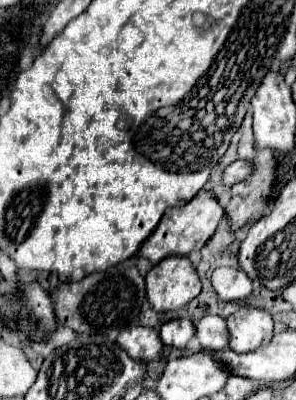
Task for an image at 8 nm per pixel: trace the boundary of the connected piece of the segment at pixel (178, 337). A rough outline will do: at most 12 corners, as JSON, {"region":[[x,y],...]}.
{"region":[[187,317],[163,323],[163,345],[183,349],[195,337]]}

